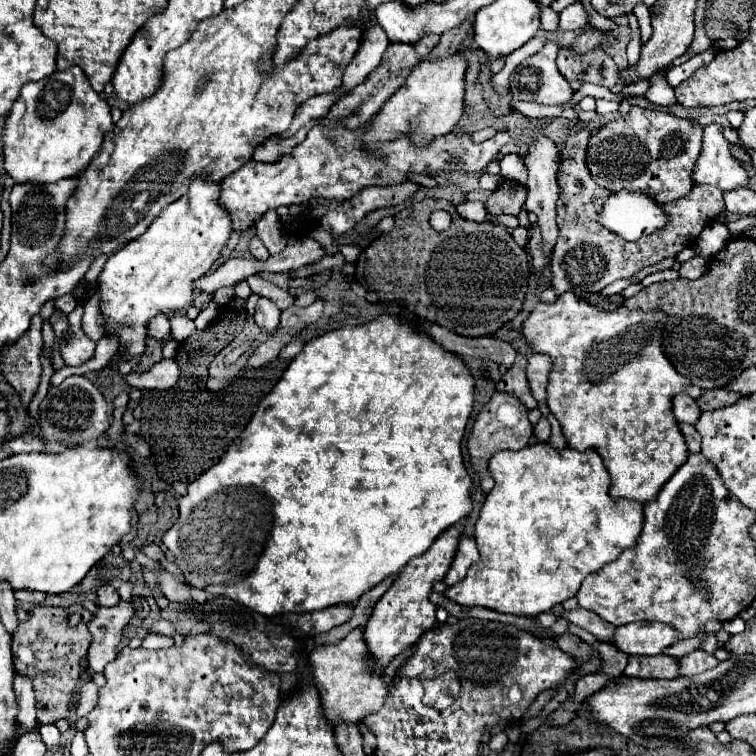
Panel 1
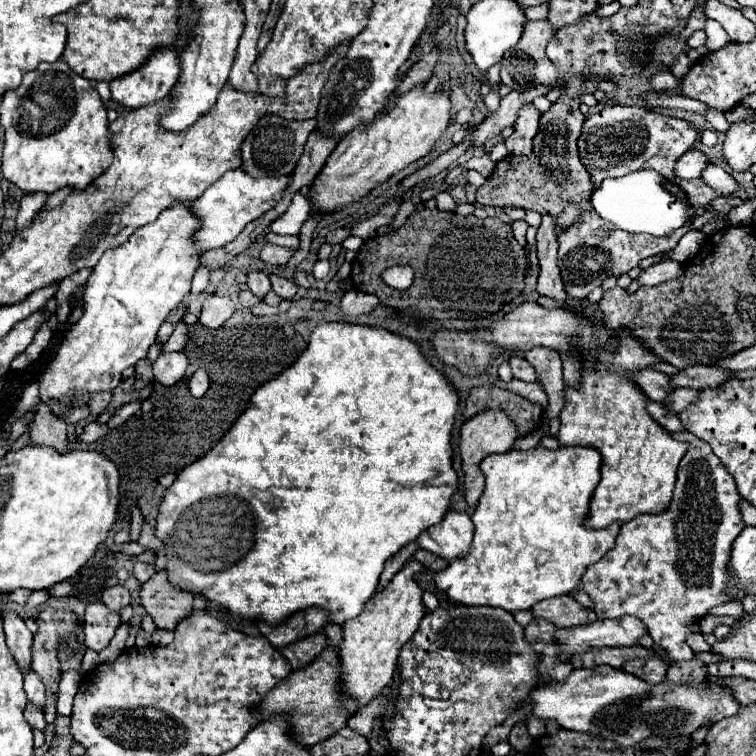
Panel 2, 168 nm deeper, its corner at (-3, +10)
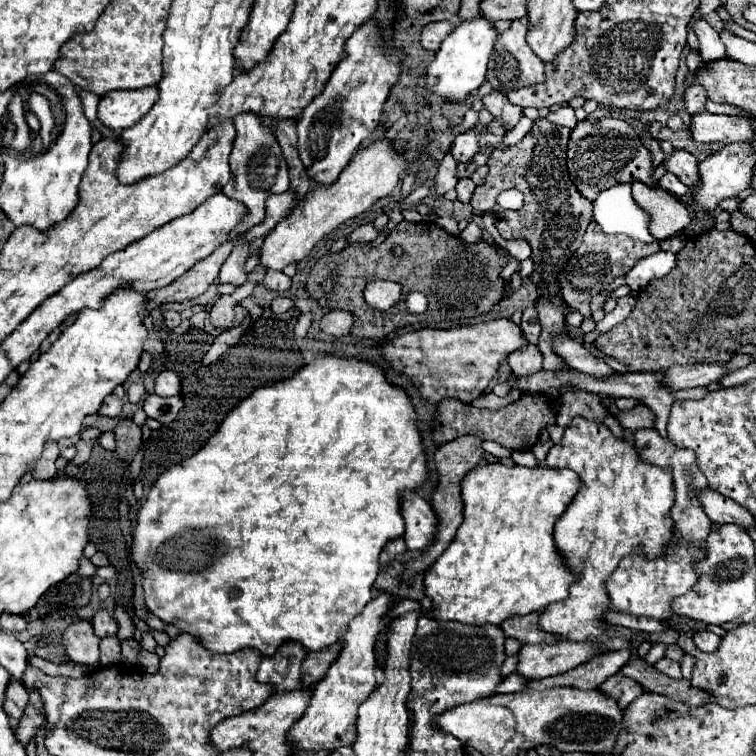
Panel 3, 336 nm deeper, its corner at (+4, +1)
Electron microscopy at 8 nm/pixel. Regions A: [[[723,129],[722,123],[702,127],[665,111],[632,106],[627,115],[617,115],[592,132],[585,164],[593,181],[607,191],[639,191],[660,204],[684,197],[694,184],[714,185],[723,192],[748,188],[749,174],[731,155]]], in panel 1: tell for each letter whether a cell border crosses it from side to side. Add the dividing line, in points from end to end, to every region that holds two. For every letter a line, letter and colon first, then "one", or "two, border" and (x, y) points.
A: two, border (704, 127), (701, 138), (701, 150), (691, 171), (693, 184)

